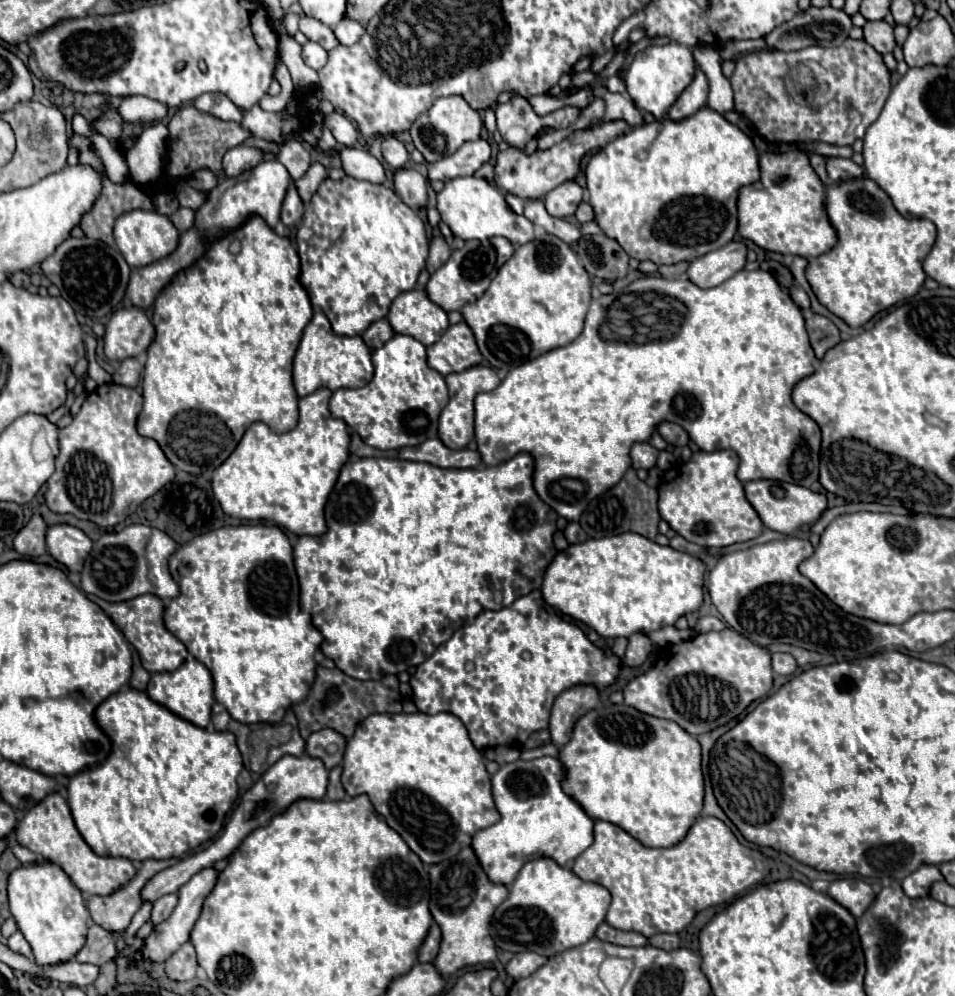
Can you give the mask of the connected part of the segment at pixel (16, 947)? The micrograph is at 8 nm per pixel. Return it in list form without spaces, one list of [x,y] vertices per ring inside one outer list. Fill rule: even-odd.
[[[16,931],[12,937],[8,937],[8,947],[10,947],[12,951],[16,951],[16,953],[26,955],[26,957],[30,957],[30,955],[32,955],[30,945],[28,945],[28,941],[22,937],[22,933],[20,933],[20,931]]]

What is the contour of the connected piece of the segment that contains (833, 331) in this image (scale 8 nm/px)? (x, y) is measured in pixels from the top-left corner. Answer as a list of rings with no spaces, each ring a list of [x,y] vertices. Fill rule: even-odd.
[[[810,313],[806,317],[806,329],[808,329],[808,335],[810,335],[810,345],[816,353],[818,359],[822,359],[822,355],[840,343],[840,331],[836,329],[836,325],[822,317],[822,315],[814,315]]]

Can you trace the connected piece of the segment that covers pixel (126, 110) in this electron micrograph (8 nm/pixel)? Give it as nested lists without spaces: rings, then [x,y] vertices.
[[[134,95],[126,97],[124,103],[118,107],[118,111],[126,123],[150,123],[164,119],[166,105],[142,95]]]

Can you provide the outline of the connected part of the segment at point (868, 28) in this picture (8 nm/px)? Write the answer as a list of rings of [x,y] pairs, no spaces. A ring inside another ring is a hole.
[[[868,21],[864,25],[864,41],[872,45],[880,55],[892,53],[892,49],[896,47],[894,31],[886,21]]]

